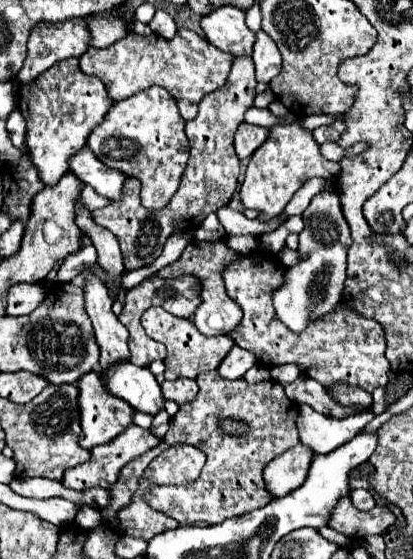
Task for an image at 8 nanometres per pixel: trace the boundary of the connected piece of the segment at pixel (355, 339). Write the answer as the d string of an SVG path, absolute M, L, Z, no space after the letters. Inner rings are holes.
M246 253L224 267L222 277L226 293L242 307L244 313L242 321L230 335L236 345L252 351L266 367L294 363L300 367L302 375L316 379L326 389L332 389L338 383L354 385L368 393L372 393L376 387L385 387L389 382L390 365L385 357L386 339L382 325L362 317L344 303L338 303L334 313L318 317L318 321L310 321L302 333L292 333L278 321L270 301L270 293L282 285L284 273L286 267L280 263L280 259L264 253Z

